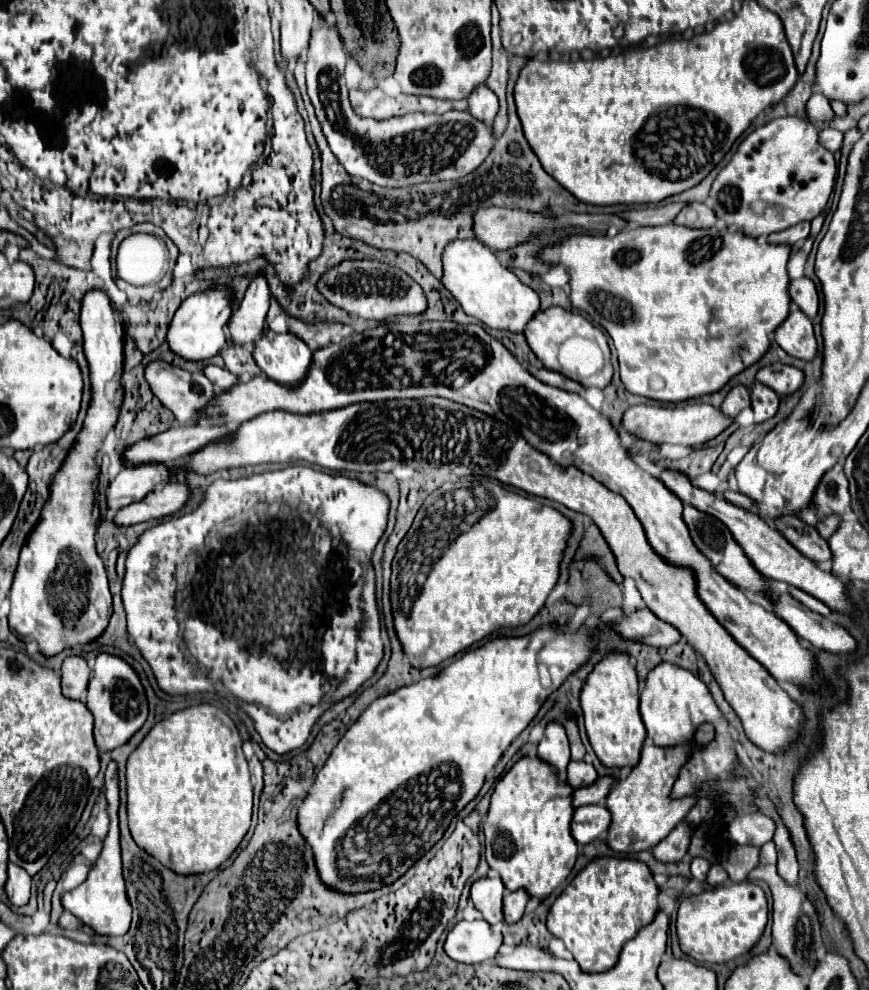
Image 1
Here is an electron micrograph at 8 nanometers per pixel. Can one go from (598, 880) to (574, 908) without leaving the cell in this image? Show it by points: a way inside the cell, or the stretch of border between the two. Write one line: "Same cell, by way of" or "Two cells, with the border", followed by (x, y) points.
Same cell, by way of (593, 911), (579, 906)

